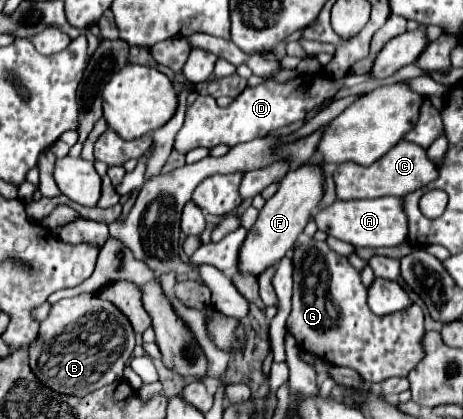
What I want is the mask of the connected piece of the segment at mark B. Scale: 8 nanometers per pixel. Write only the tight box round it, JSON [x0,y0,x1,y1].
[29,294,135,396]

